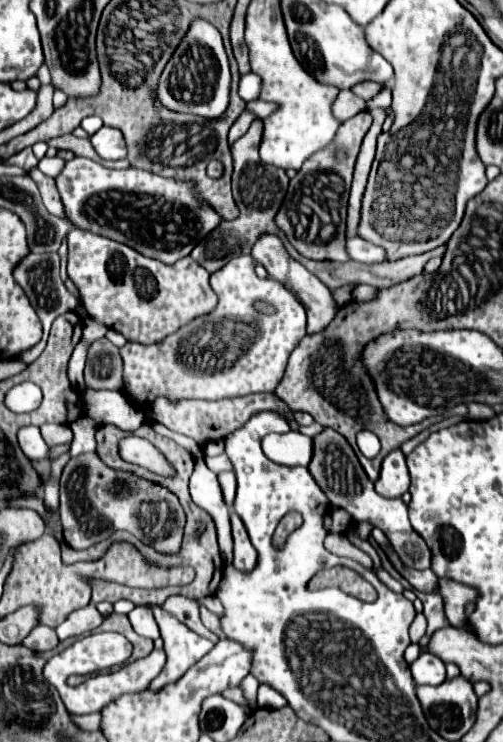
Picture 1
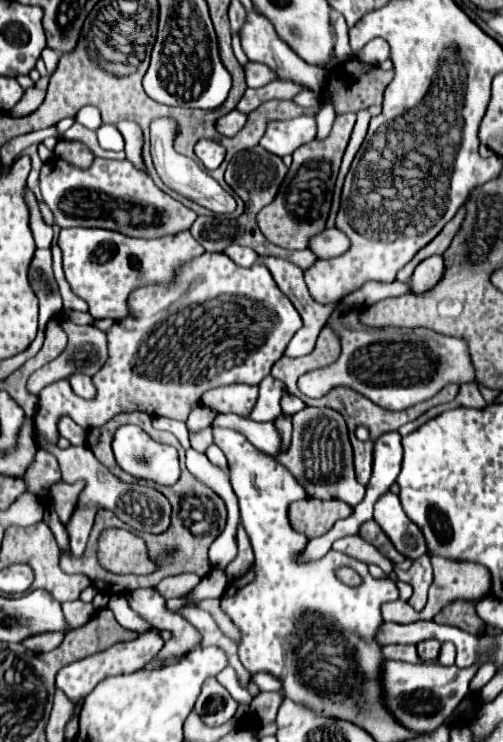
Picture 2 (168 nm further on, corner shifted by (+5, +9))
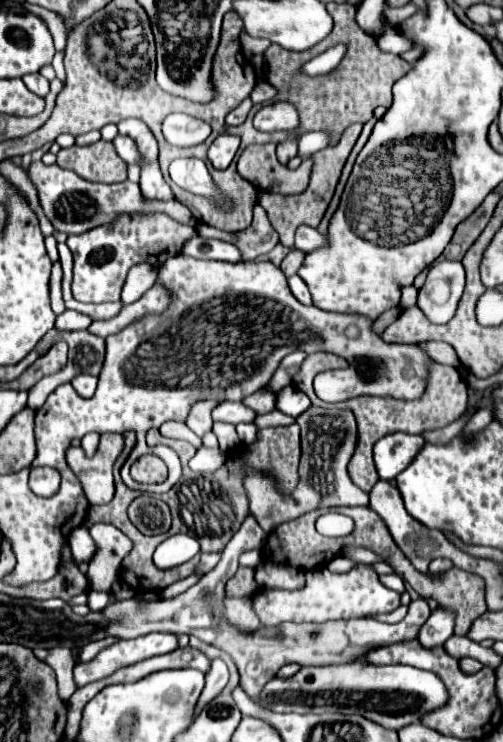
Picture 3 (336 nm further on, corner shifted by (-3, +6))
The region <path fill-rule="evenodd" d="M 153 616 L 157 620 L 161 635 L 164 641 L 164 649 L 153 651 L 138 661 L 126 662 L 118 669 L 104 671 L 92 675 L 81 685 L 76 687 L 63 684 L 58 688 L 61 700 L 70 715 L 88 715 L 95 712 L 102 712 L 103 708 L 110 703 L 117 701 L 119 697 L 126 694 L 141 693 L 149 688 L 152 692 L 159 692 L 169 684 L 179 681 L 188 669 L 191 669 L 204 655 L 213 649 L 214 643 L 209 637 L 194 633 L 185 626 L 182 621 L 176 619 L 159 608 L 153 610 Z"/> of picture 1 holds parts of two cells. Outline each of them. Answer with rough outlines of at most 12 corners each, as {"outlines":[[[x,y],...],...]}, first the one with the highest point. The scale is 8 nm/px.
{"outlines":[[[159,608],[153,610],[164,641],[163,671],[149,684],[159,692],[179,681],[213,649]],[[164,649],[58,688],[70,715],[102,712],[163,671]]]}

